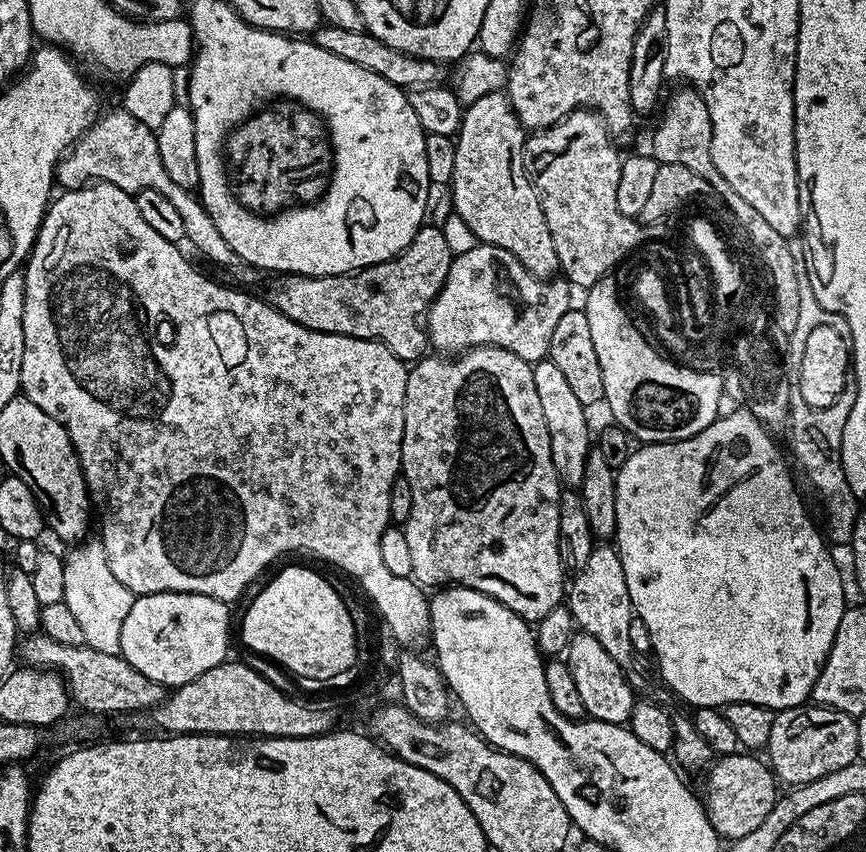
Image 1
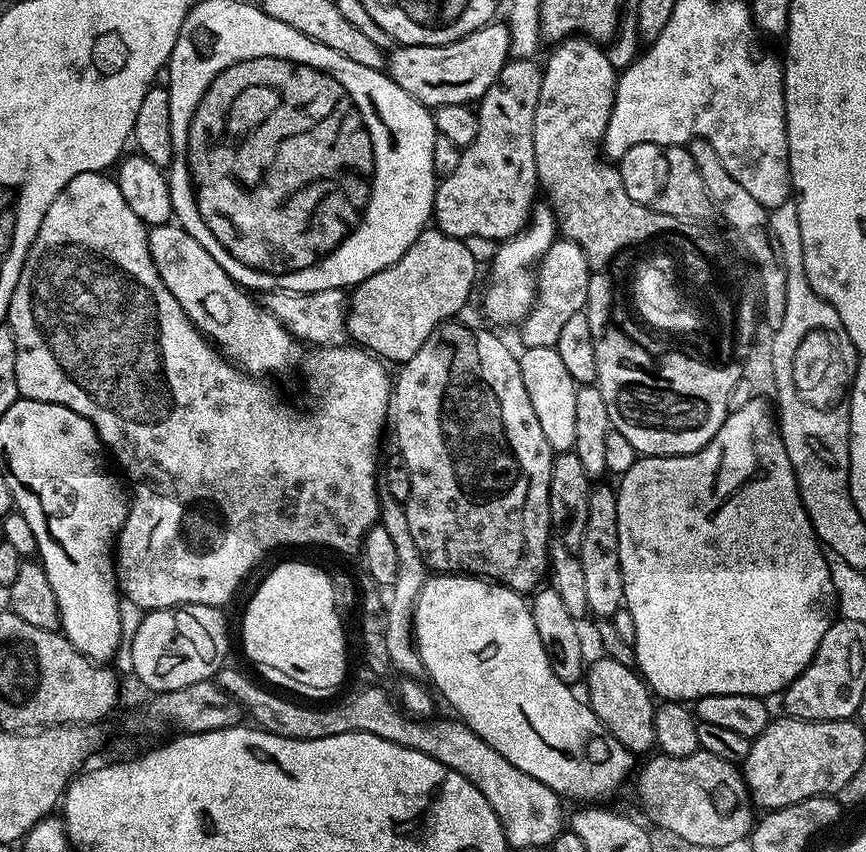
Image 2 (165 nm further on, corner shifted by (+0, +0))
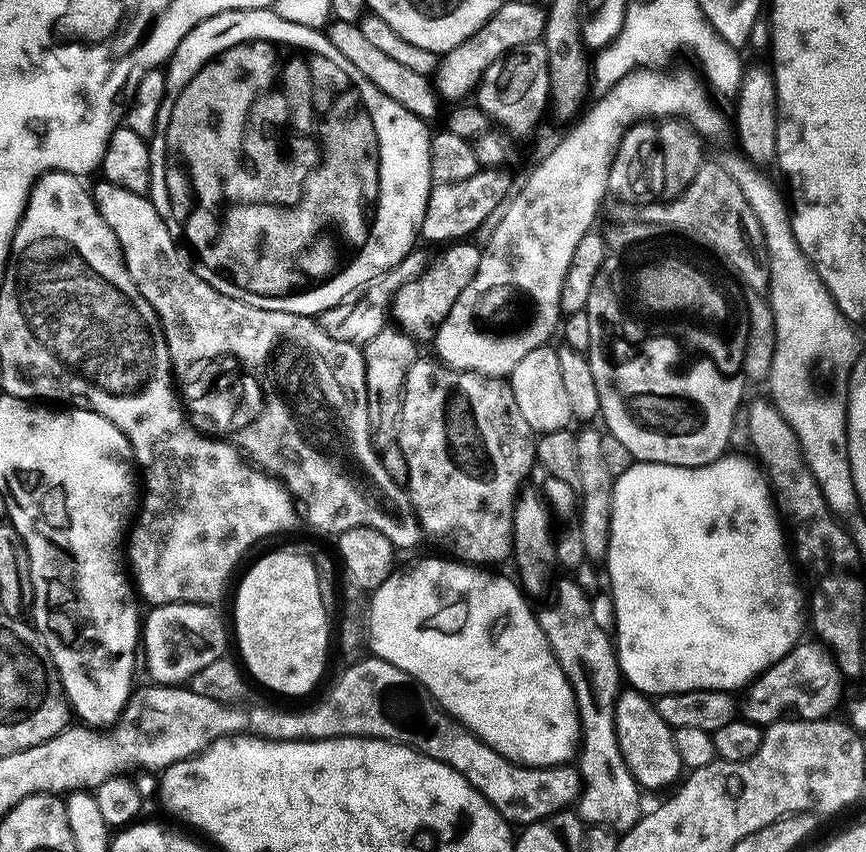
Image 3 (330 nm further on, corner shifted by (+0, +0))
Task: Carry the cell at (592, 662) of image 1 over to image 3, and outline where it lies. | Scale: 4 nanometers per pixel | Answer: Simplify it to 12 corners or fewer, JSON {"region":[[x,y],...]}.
{"region":[[645,693],[617,696],[616,737],[641,789],[681,779],[672,729]]}

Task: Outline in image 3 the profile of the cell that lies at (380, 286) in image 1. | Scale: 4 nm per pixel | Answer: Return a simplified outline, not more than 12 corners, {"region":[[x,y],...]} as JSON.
{"region":[[452,242],[392,297],[409,336],[431,337],[470,286],[481,249]]}

